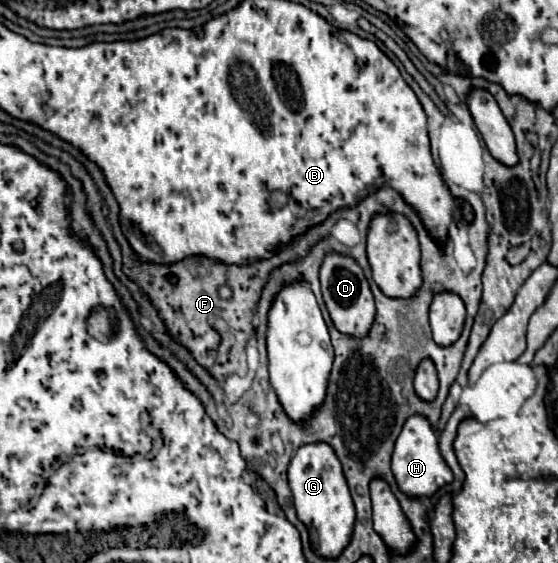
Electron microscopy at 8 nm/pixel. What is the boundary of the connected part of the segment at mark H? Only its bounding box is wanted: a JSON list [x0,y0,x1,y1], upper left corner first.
[393,414,453,498]

